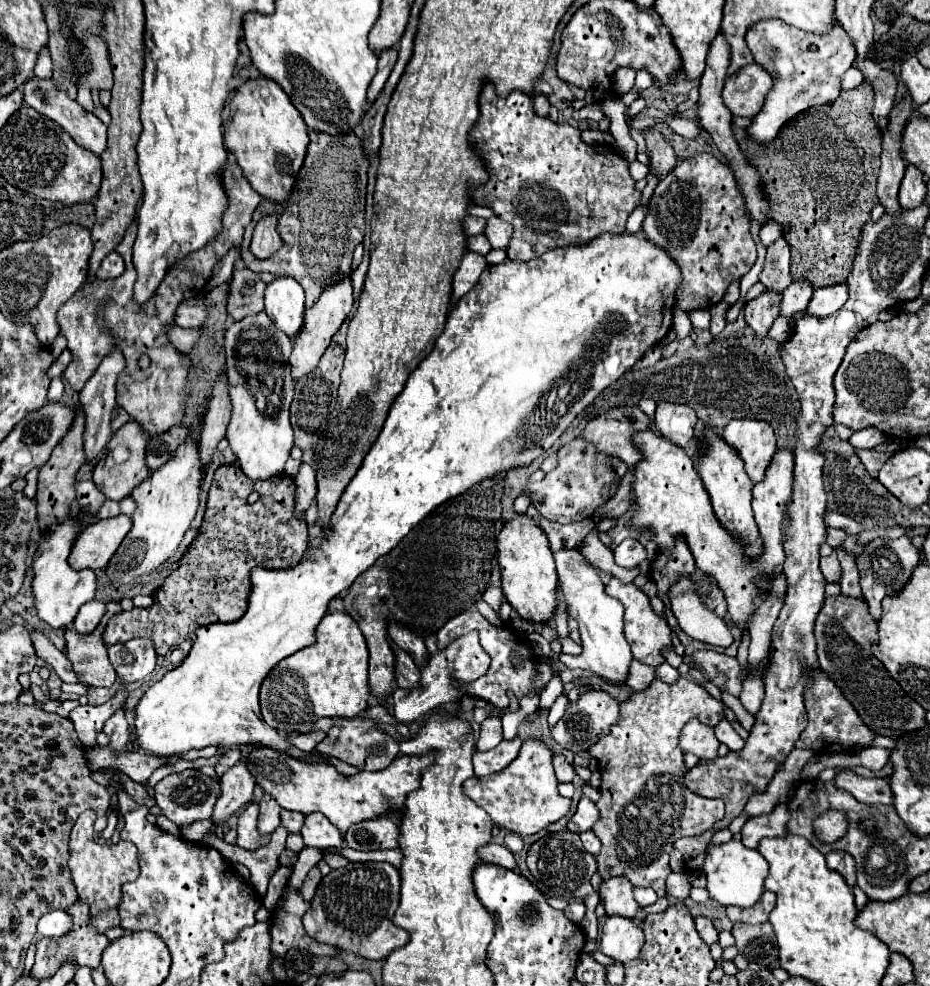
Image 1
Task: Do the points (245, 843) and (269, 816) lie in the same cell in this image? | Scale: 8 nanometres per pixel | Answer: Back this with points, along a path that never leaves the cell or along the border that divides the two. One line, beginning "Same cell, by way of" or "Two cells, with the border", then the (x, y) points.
Two cells, with the border (259, 804), (259, 815), (257, 820), (257, 828), (259, 834), (264, 837), (271, 836)

